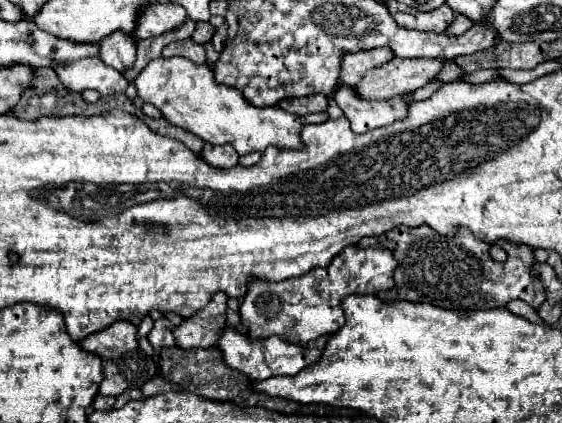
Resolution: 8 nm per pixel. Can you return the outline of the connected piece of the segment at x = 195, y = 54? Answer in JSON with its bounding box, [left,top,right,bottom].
[161,40,207,64]

